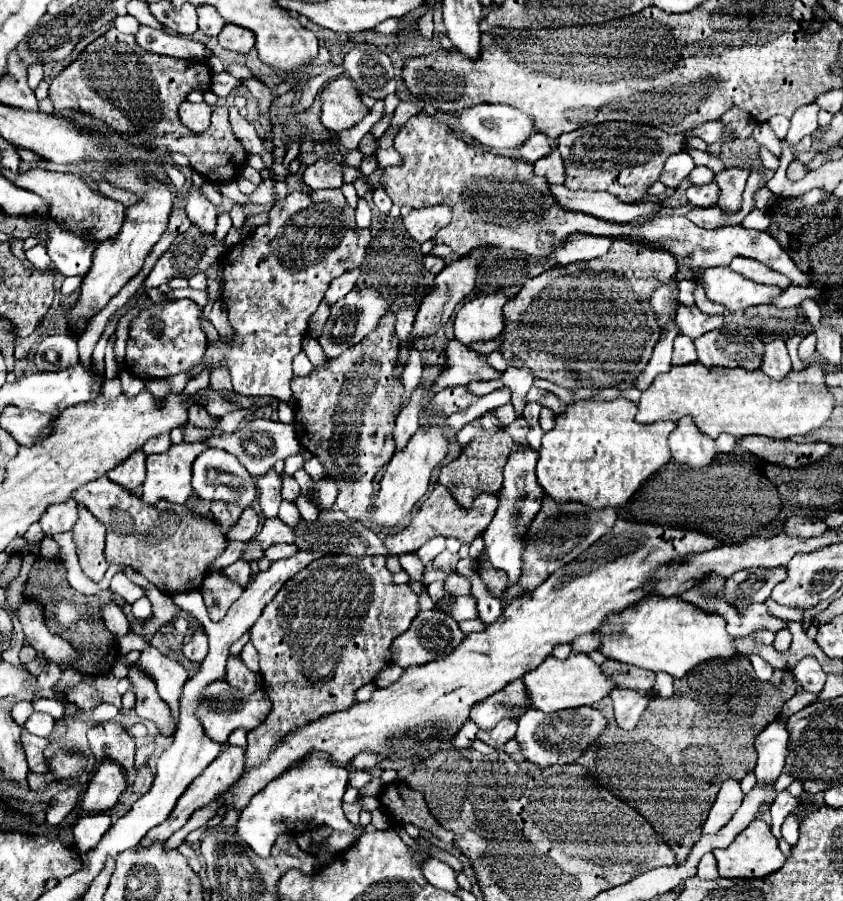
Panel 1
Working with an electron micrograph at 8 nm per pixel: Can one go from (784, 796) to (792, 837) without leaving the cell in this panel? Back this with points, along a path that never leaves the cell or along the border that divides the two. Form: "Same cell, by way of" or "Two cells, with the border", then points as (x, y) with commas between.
Two cells, with the border (783, 838), (782, 825), (784, 824), (786, 817), (788, 817), (788, 815), (794, 814), (799, 815)

